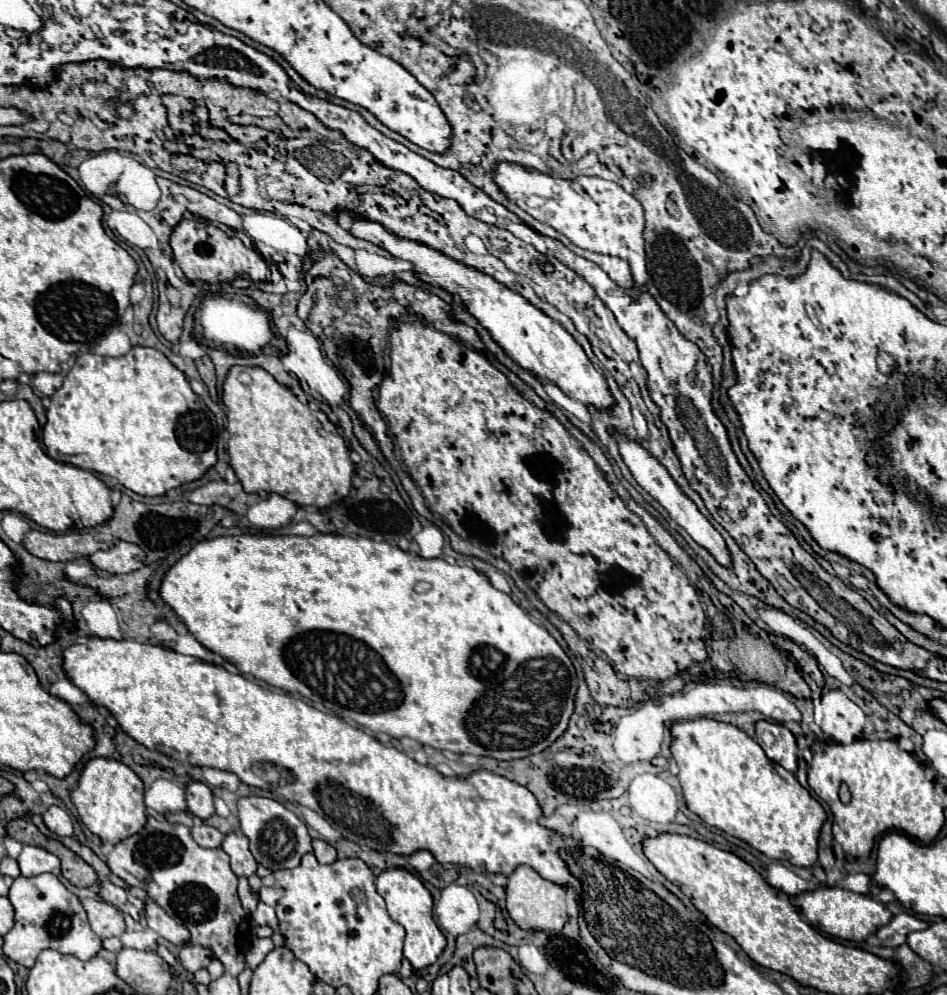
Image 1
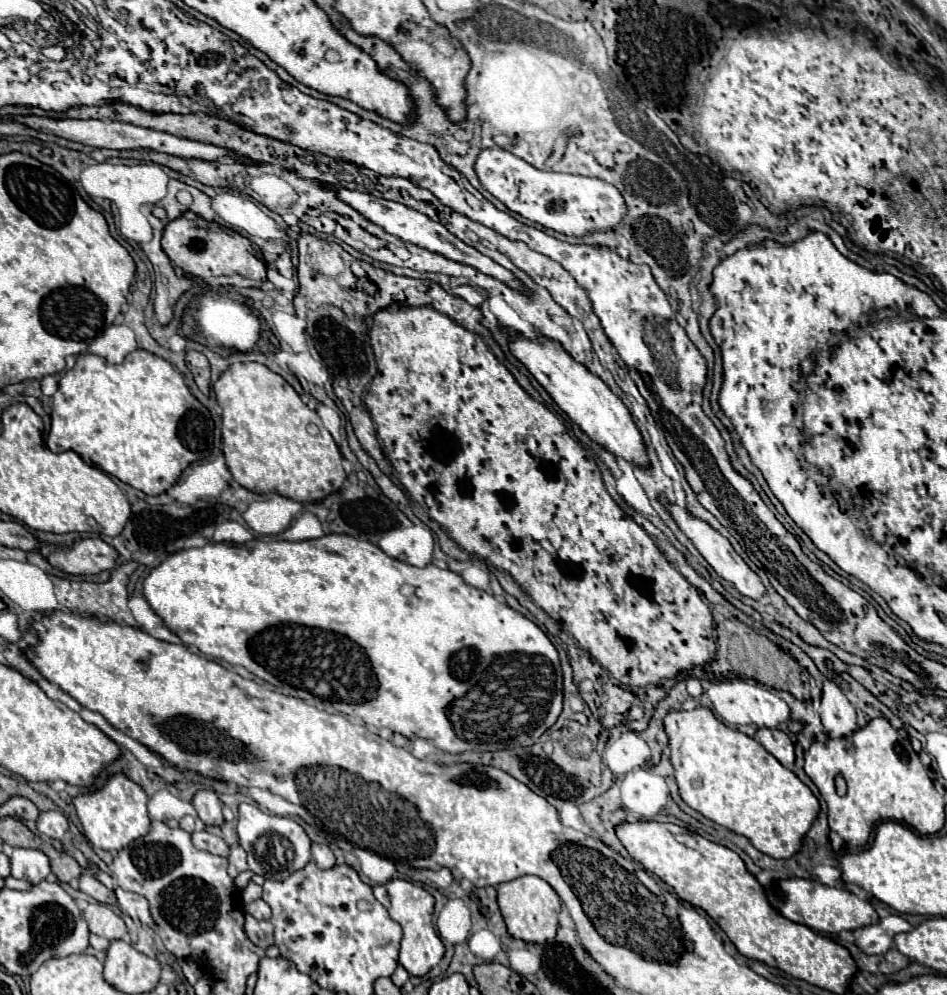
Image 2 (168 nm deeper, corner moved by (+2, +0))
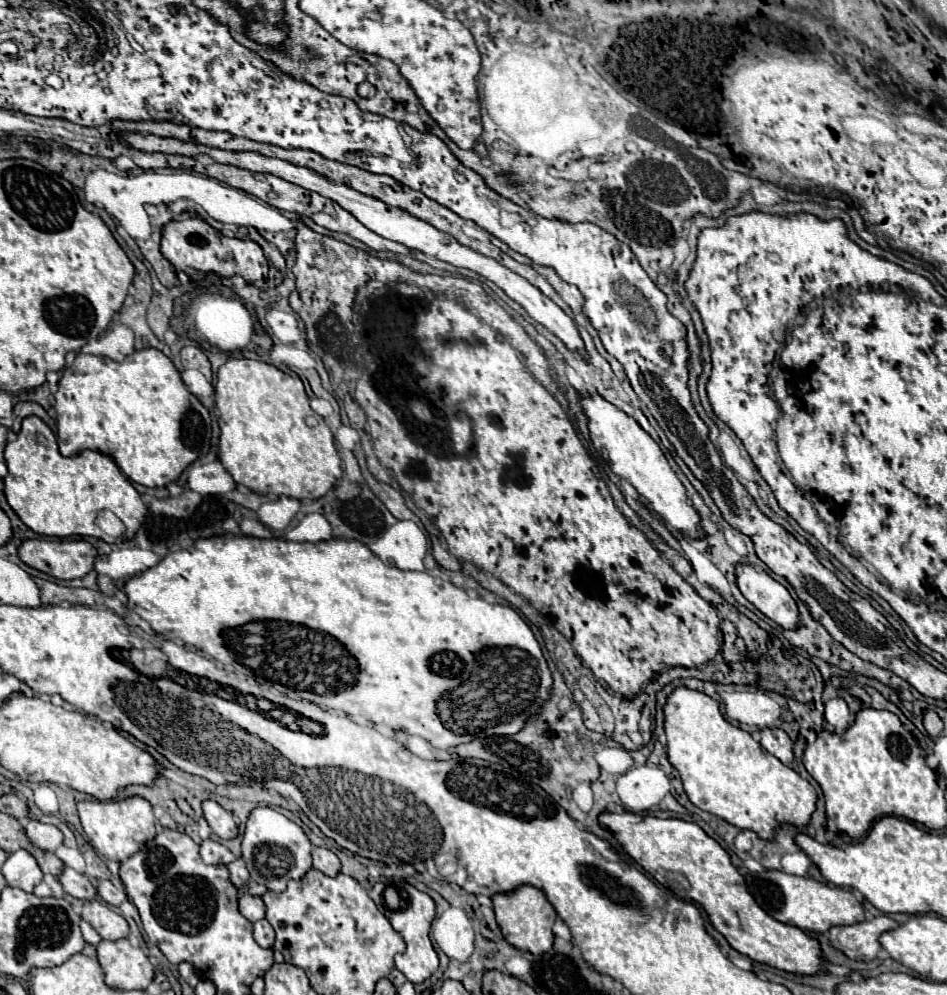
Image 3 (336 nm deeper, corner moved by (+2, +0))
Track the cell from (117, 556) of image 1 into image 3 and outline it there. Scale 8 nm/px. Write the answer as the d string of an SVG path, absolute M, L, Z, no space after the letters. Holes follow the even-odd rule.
M25 540L17 554L29 568L57 580L73 580L93 570L95 548L87 540Z

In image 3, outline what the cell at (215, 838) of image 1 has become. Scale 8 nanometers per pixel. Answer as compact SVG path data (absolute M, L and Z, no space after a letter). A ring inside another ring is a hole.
M203 840L203 844L201 844L201 860L205 864L221 864L221 866L227 866L227 864L231 864L235 860L235 856L223 844L213 842L213 840Z

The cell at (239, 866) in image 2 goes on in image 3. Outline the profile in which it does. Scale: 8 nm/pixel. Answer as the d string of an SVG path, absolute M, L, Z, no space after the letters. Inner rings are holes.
M243 858L231 862L231 864L227 866L227 870L229 870L229 882L231 882L235 888L241 888L241 886L247 884L249 872L247 872L247 868L245 868L245 860L243 860Z

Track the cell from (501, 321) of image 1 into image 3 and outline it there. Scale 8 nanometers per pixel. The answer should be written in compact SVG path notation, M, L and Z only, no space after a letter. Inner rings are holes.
M599 394L581 398L581 406L585 414L589 416L589 432L593 446L597 452L605 458L605 462L611 466L611 470L635 486L641 498L647 502L647 510L667 528L681 536L689 536L693 540L703 540L705 532L701 528L701 516L697 510L687 504L687 490L669 466L663 450L657 446L657 442L625 412L617 410L613 404L603 400Z

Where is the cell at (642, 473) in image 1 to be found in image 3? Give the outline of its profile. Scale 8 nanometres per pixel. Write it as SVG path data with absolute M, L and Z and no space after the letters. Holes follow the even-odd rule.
M737 566L737 584L745 598L785 630L799 626L797 602L785 586L753 566Z

